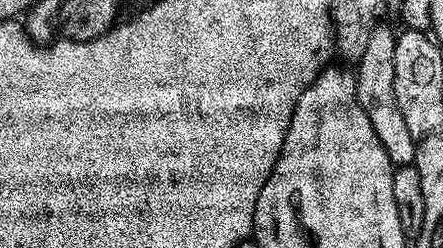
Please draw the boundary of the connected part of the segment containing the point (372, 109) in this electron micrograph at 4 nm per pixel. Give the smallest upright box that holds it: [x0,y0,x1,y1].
[354,23,418,166]

